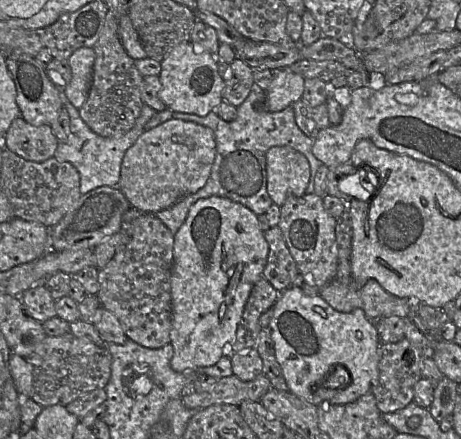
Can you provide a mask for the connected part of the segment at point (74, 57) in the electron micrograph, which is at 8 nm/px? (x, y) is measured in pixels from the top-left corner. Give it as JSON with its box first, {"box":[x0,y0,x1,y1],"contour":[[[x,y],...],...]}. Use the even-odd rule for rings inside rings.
{"box":[63,47,95,109],"contour":[[[82,47],[75,50],[67,60],[72,78],[66,85],[63,95],[71,104],[80,109],[85,103],[92,83],[95,51],[93,47]]]}

